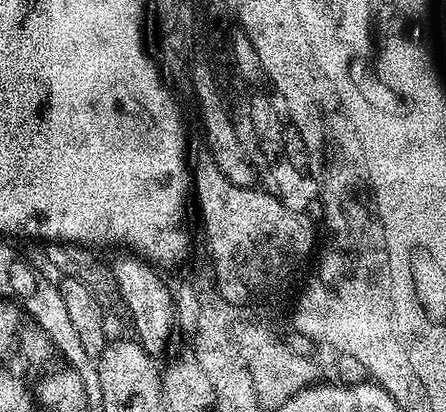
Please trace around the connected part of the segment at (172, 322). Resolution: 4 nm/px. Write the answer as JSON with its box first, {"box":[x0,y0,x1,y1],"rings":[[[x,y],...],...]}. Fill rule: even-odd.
{"box":[112,258,178,358],"rings":[[[128,258],[132,260],[115,261],[112,264],[112,273],[118,282],[120,291],[119,299],[124,300],[128,307],[128,316],[132,319],[132,328],[135,339],[154,358],[168,348],[168,339],[174,336],[174,329],[177,327],[178,313],[176,314],[176,304],[172,301],[172,292],[164,285],[164,280],[159,276],[161,273],[149,263],[145,263],[139,258]]]}

